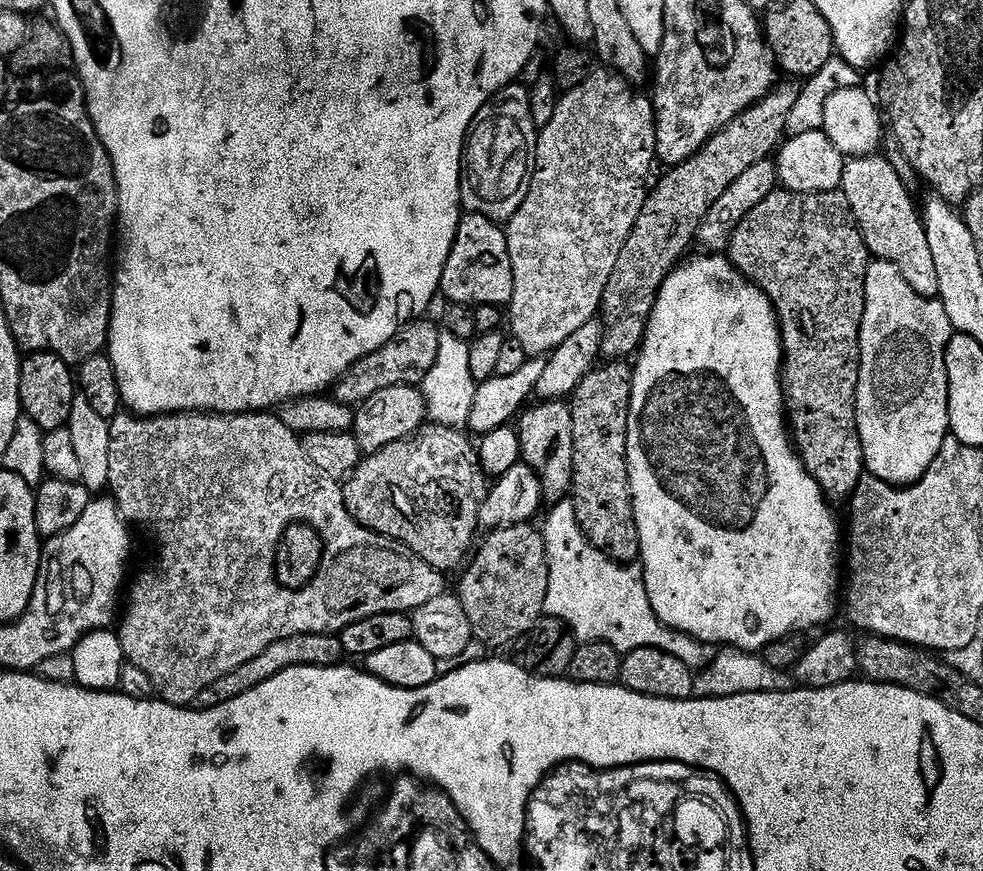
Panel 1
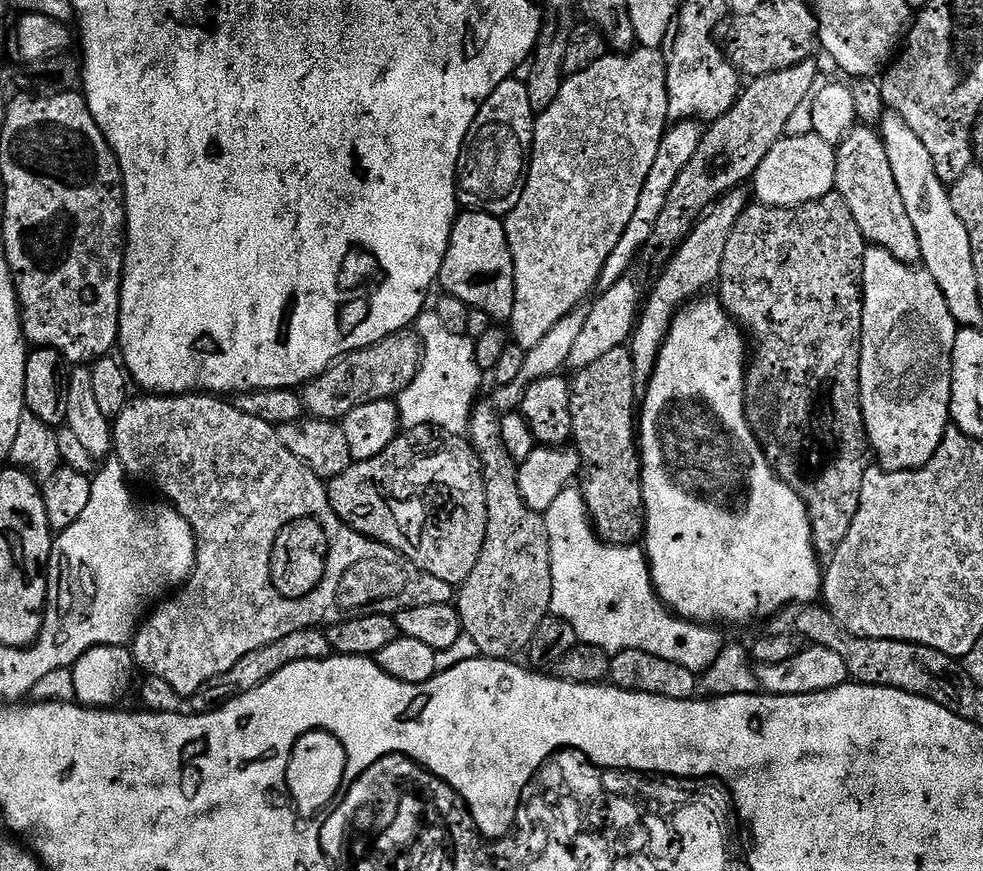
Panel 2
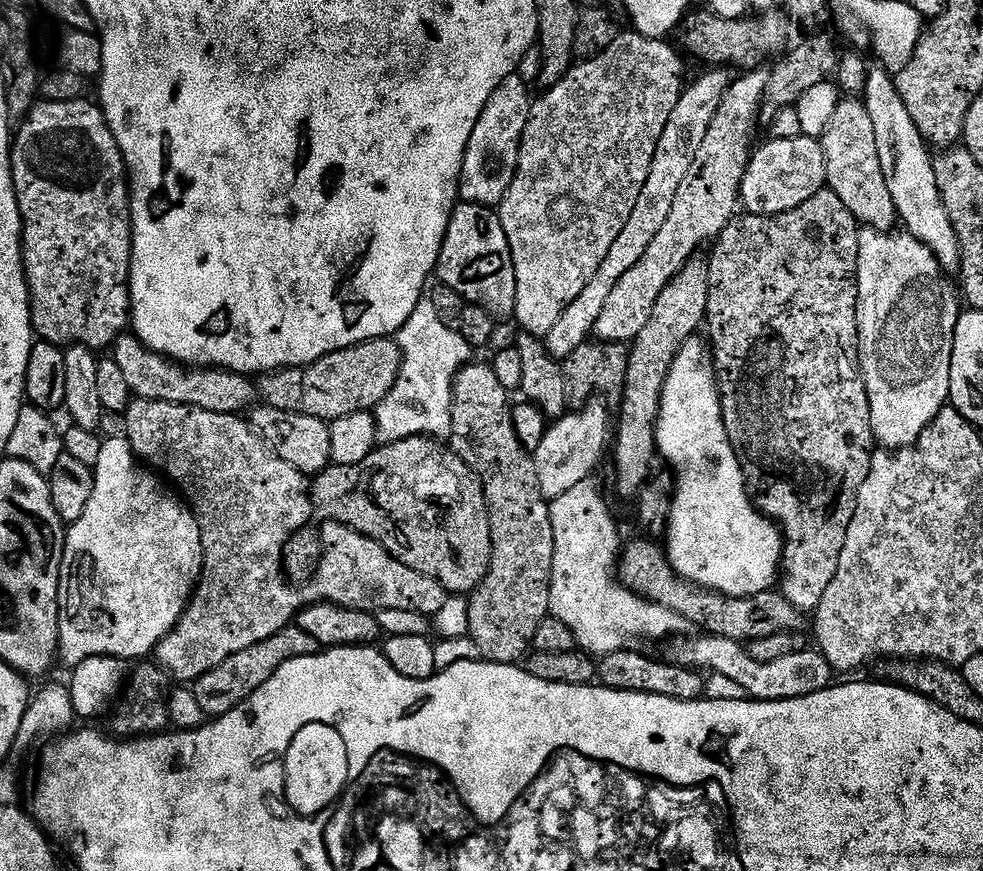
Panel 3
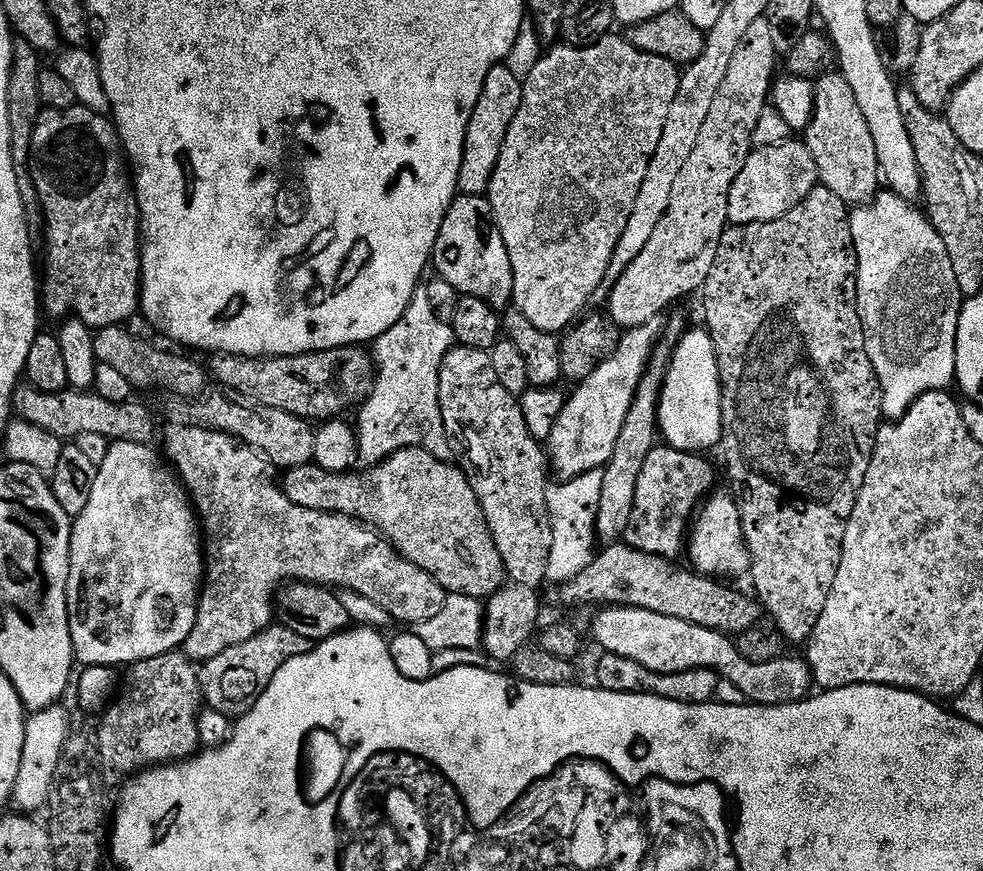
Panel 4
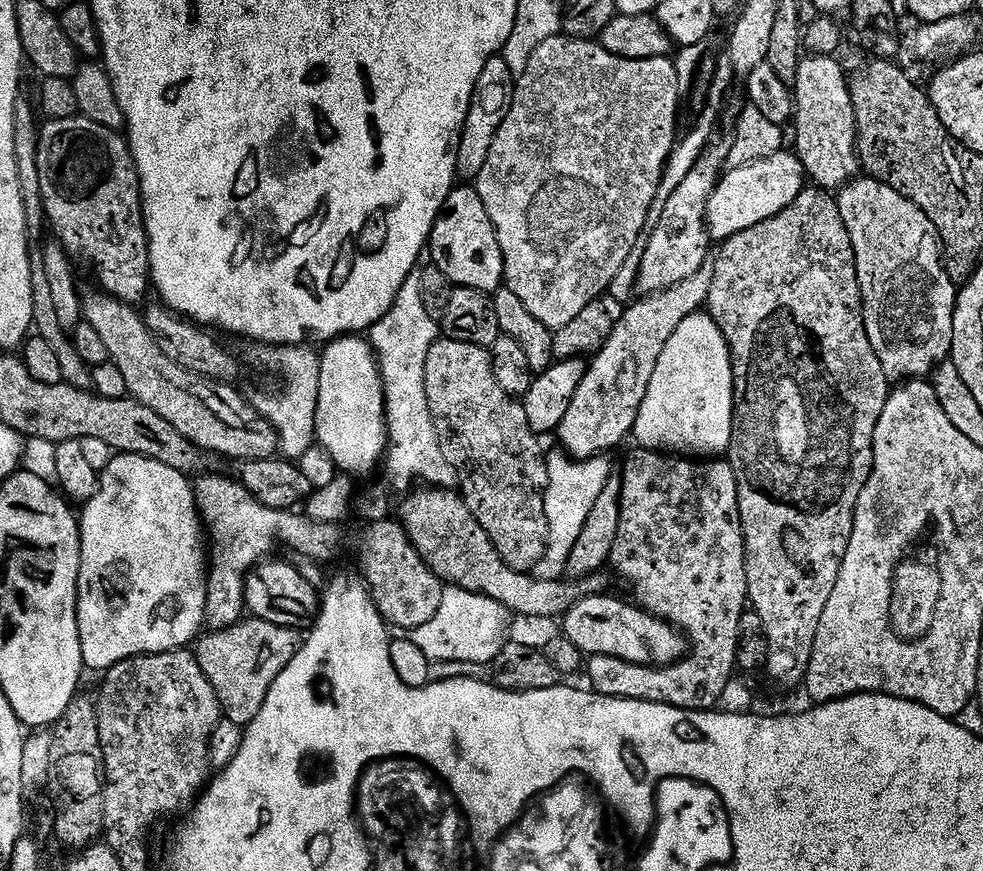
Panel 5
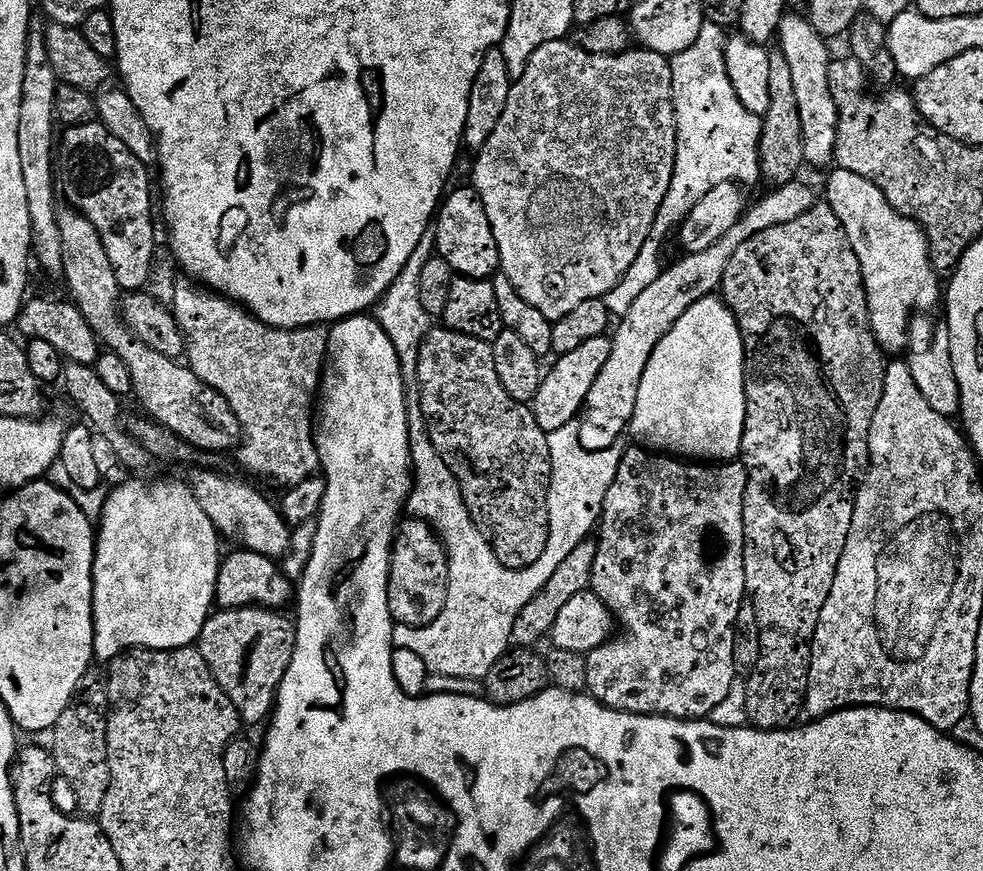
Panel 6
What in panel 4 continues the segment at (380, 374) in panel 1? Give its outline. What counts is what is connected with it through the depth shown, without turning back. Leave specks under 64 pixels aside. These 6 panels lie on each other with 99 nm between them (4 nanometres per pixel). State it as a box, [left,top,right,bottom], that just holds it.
[207,346,376,422]

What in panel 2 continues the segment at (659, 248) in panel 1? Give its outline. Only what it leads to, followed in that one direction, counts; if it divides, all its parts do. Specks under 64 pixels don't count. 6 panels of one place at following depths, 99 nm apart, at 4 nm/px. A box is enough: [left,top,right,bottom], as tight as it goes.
[651,59,820,254]

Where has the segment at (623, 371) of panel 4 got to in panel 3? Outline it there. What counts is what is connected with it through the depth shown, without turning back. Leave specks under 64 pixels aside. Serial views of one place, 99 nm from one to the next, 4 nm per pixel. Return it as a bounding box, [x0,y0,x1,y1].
[534,402,610,500]

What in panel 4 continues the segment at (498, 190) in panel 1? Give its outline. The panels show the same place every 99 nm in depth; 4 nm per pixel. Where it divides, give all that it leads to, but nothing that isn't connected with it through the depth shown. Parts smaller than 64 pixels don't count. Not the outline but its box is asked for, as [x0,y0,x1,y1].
[458,66,523,196]

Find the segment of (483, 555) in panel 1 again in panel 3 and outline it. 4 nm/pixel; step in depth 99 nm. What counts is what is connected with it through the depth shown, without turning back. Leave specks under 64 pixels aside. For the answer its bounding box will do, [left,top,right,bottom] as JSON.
[450,362,554,664]

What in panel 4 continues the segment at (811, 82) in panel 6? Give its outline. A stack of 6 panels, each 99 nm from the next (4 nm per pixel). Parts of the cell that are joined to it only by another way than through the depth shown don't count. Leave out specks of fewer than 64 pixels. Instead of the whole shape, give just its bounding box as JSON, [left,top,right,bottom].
[806,70,882,205]

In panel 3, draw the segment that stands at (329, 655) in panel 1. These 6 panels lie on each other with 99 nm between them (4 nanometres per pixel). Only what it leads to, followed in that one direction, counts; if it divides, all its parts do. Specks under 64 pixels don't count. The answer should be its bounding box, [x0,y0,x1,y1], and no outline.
[194,626,320,717]

